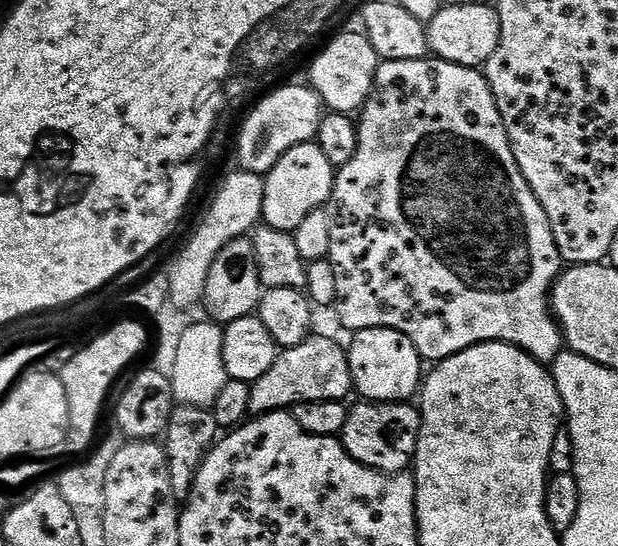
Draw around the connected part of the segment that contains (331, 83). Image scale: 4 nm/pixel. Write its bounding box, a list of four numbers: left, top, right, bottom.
[310,30,565,366]

